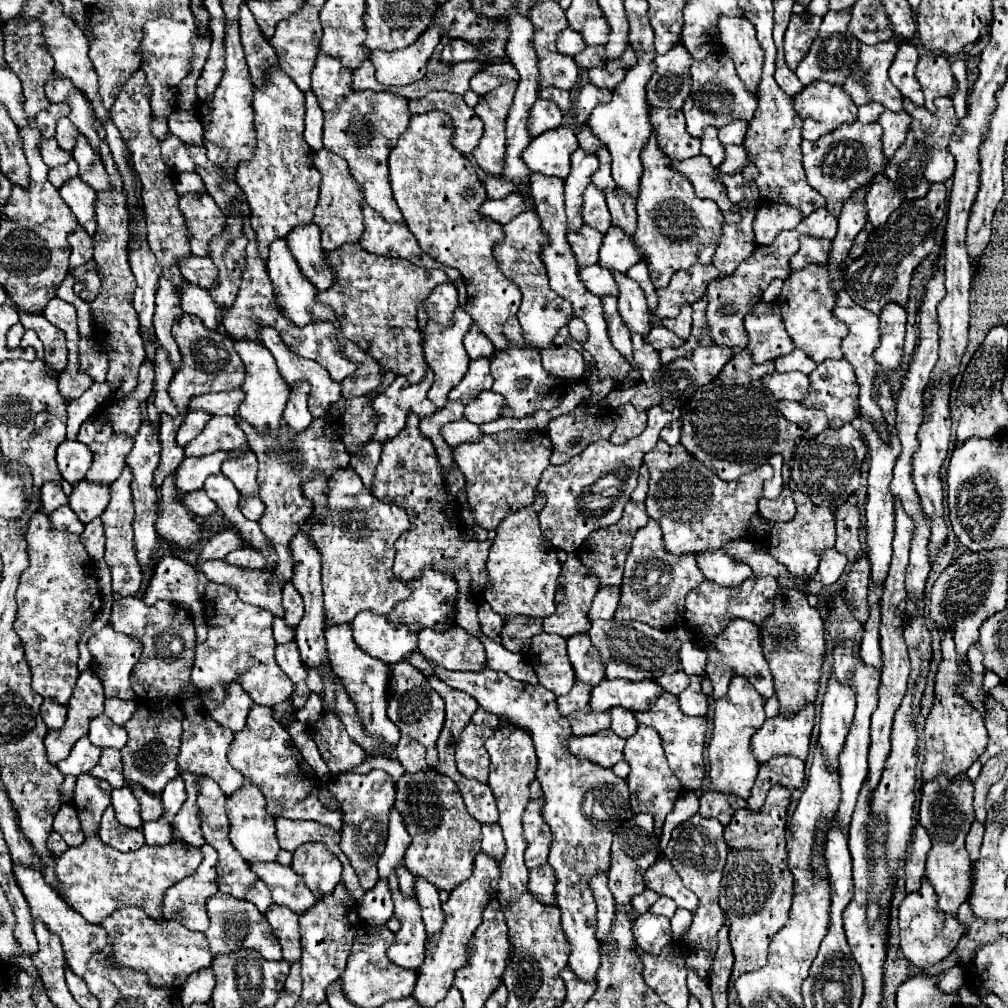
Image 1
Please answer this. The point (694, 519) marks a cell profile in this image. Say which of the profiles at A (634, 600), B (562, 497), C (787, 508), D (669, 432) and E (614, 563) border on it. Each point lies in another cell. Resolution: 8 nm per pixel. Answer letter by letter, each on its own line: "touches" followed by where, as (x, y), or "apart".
A: touches (662, 540)
B: touches (649, 451)
C: touches (757, 503)
D: touches (667, 443)
E: touches (646, 510)

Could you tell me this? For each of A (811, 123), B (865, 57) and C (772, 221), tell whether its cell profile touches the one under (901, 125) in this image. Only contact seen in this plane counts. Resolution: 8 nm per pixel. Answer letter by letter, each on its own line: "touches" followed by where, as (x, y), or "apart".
A: apart
B: touches (893, 110)
C: apart

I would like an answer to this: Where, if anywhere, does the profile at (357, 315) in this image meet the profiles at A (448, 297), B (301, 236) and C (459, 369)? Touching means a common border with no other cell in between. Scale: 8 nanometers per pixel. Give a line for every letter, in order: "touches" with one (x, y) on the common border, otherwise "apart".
A: touches (435, 287)
B: touches (331, 270)
C: touches (423, 351)

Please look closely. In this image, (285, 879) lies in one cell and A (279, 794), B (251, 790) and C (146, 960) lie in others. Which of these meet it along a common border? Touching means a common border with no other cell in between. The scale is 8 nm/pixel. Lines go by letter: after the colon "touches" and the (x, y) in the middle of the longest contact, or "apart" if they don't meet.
A: apart
B: touches (263, 861)
C: apart

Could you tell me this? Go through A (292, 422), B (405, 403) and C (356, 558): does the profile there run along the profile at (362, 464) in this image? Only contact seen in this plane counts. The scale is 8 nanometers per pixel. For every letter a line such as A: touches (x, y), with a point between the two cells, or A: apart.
A: apart
B: touches (375, 440)
C: touches (356, 473)

